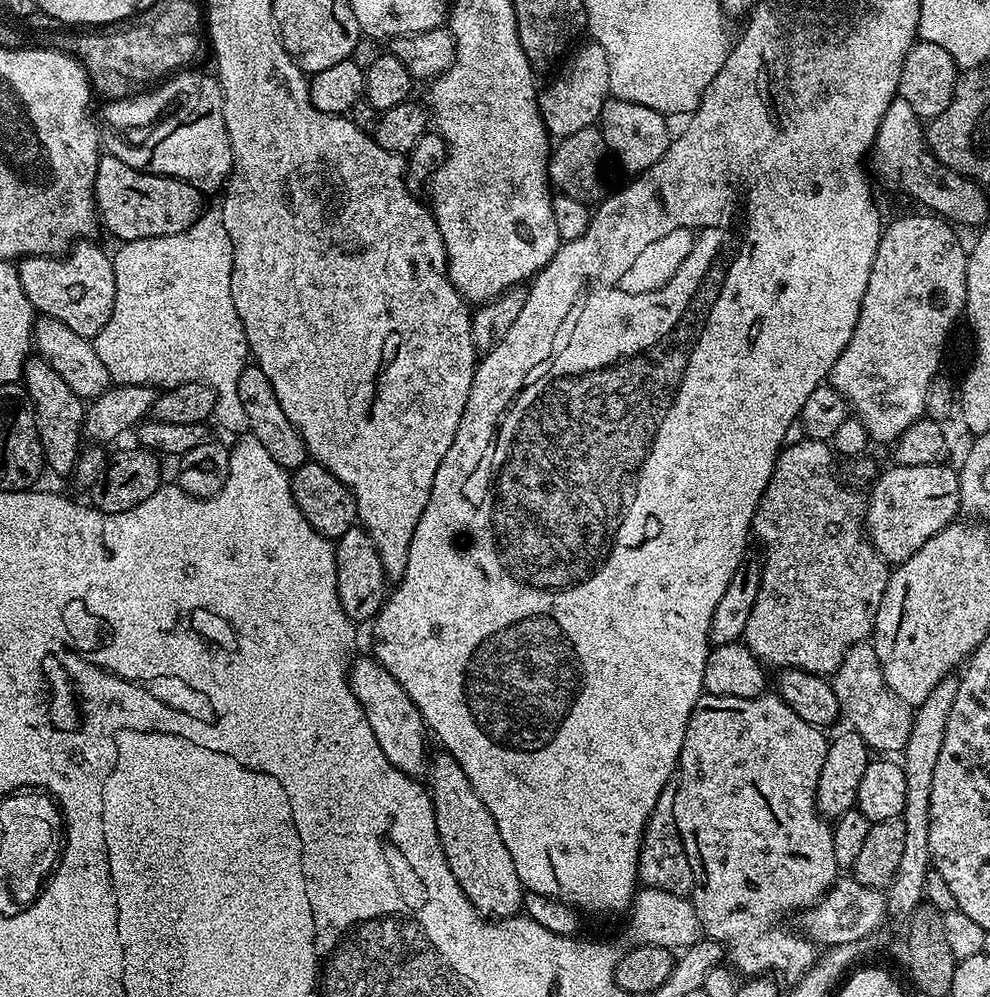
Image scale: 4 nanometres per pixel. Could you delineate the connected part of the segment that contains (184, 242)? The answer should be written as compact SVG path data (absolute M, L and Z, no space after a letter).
M205 207L203 214L190 226L190 230L182 230L182 234L170 234L162 238L142 238L141 240L129 240L119 245L120 249L112 256L114 266L114 310L110 314L110 322L102 326L102 330L94 343L98 350L98 358L102 358L102 366L106 366L109 377L116 384L150 384L157 390L173 388L186 382L202 382L210 386L216 395L216 405L212 411L215 423L220 423L228 432L248 432L248 419L246 410L242 410L242 397L238 395L238 378L242 378L242 370L249 367L250 353L246 334L242 326L242 318L238 318L238 310L234 310L234 298L230 294L230 274L234 262L234 250L230 242L230 234L226 234L226 222L222 218L219 207Z

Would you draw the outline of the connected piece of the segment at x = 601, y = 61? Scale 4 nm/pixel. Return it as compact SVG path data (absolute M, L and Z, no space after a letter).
M586 40L567 53L559 68L550 88L539 93L538 102L544 127L553 137L563 138L591 127L599 119L609 95L609 58L596 41Z

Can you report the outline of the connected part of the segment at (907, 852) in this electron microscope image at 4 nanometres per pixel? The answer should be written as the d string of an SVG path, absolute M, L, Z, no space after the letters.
M955 675L944 676L930 694L926 702L915 709L912 717L910 738L902 753L902 767L906 780L905 808L902 815L906 826L906 843L902 850L902 862L891 884L886 889L886 908L901 918L912 915L925 899L924 887L930 871L930 798L934 782L934 766L938 762L938 750L942 750L942 738L946 738L946 722L950 722L950 709L954 707L954 698L958 698L959 679Z

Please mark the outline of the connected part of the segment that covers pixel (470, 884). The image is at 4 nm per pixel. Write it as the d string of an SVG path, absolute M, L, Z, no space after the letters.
M443 750L437 752L426 769L426 787L432 797L434 822L446 862L454 878L458 878L458 886L462 886L466 898L470 898L481 916L515 916L521 911L526 889L518 878L518 870L514 870L510 850L506 850L506 842L502 842L502 834L498 834L498 826L490 810L482 806L482 798L478 798L474 786L470 786L466 770L458 766L450 753Z

